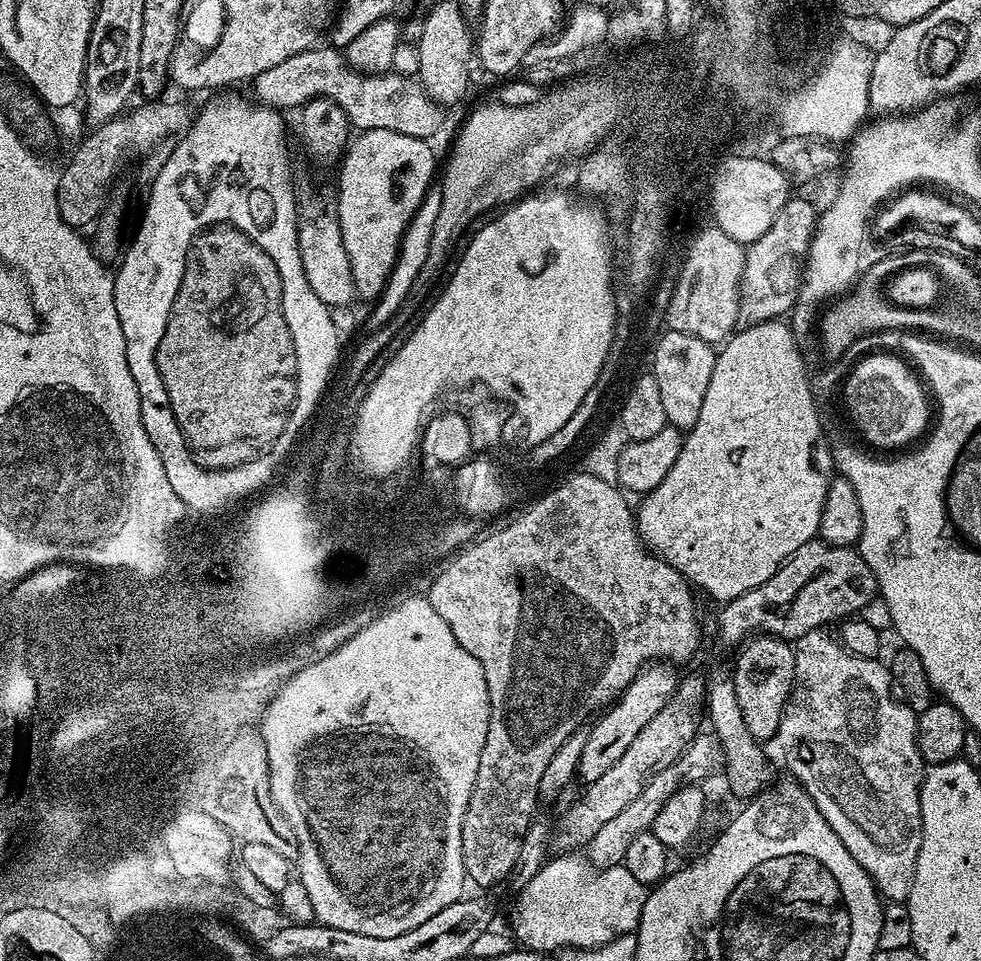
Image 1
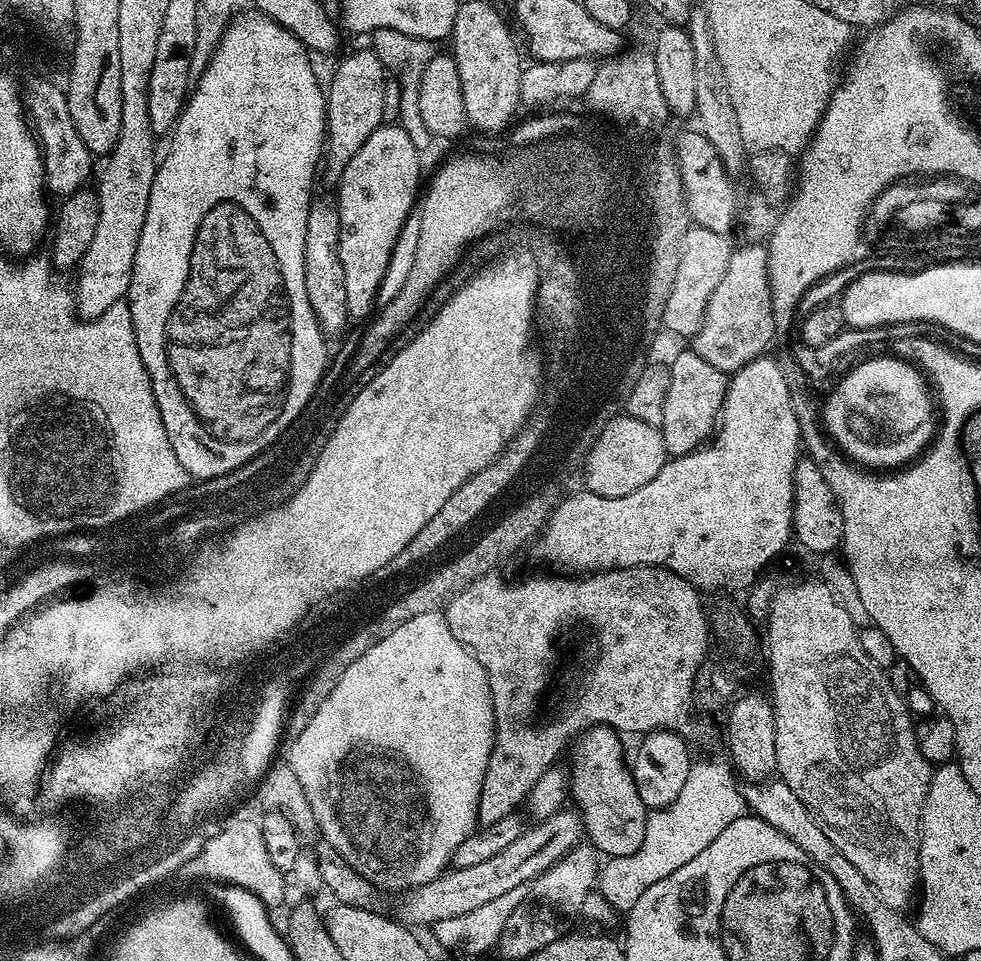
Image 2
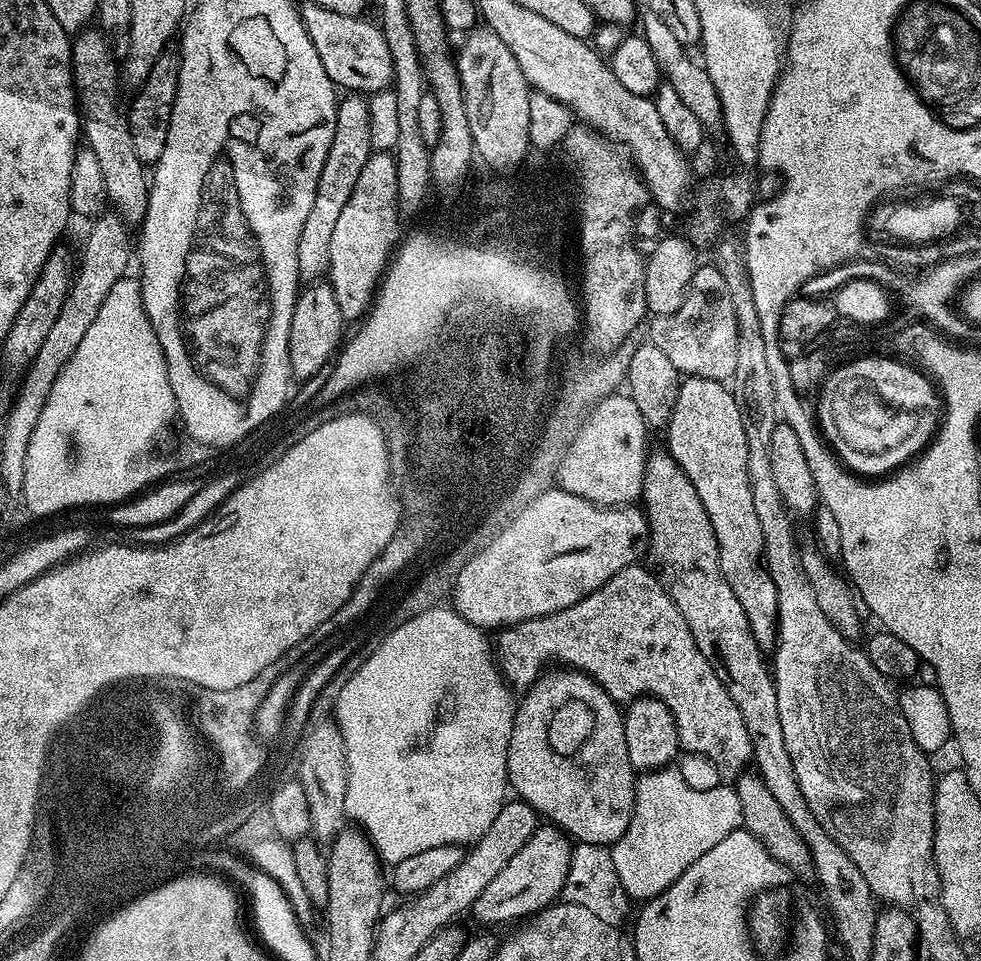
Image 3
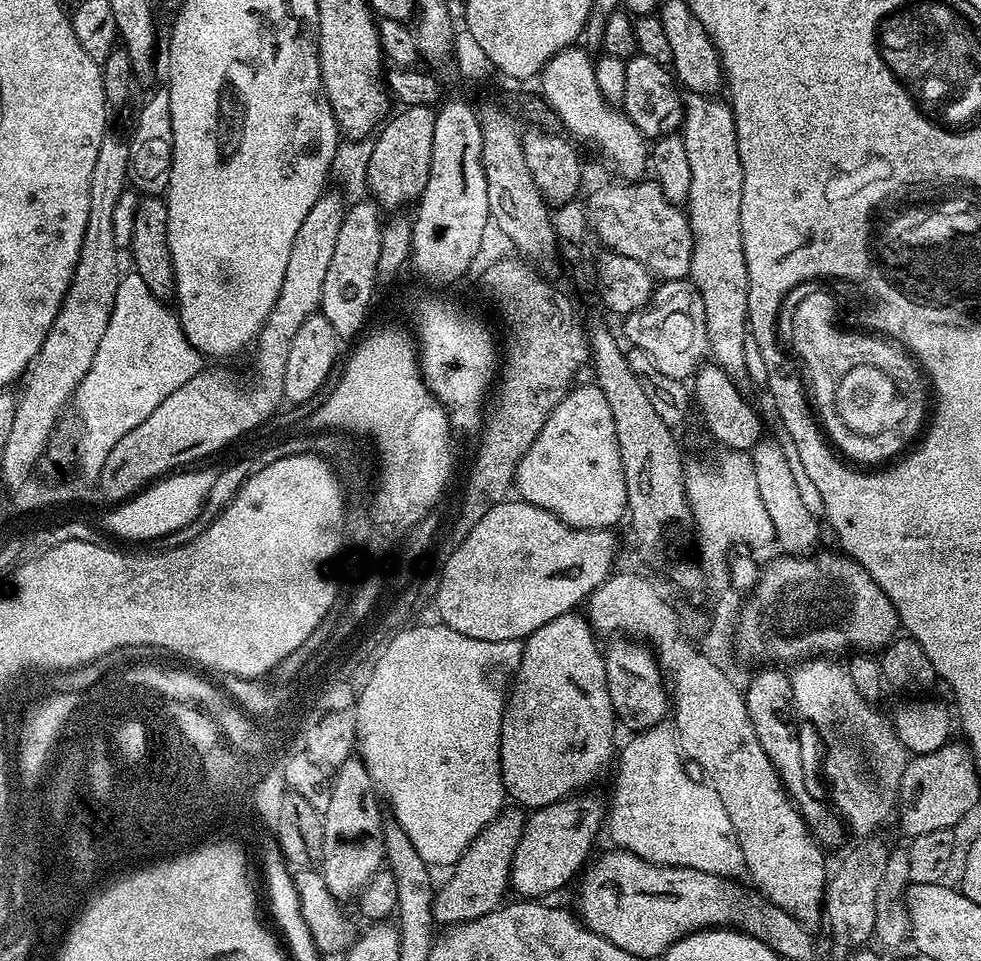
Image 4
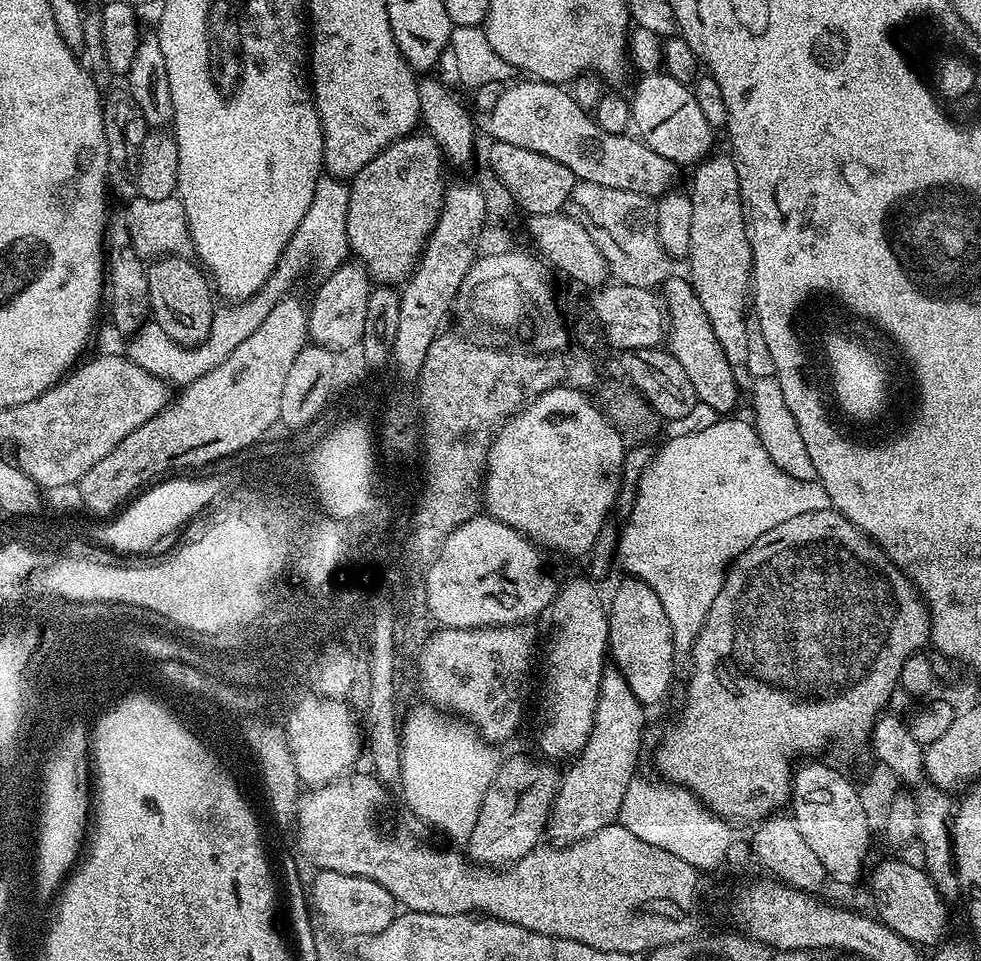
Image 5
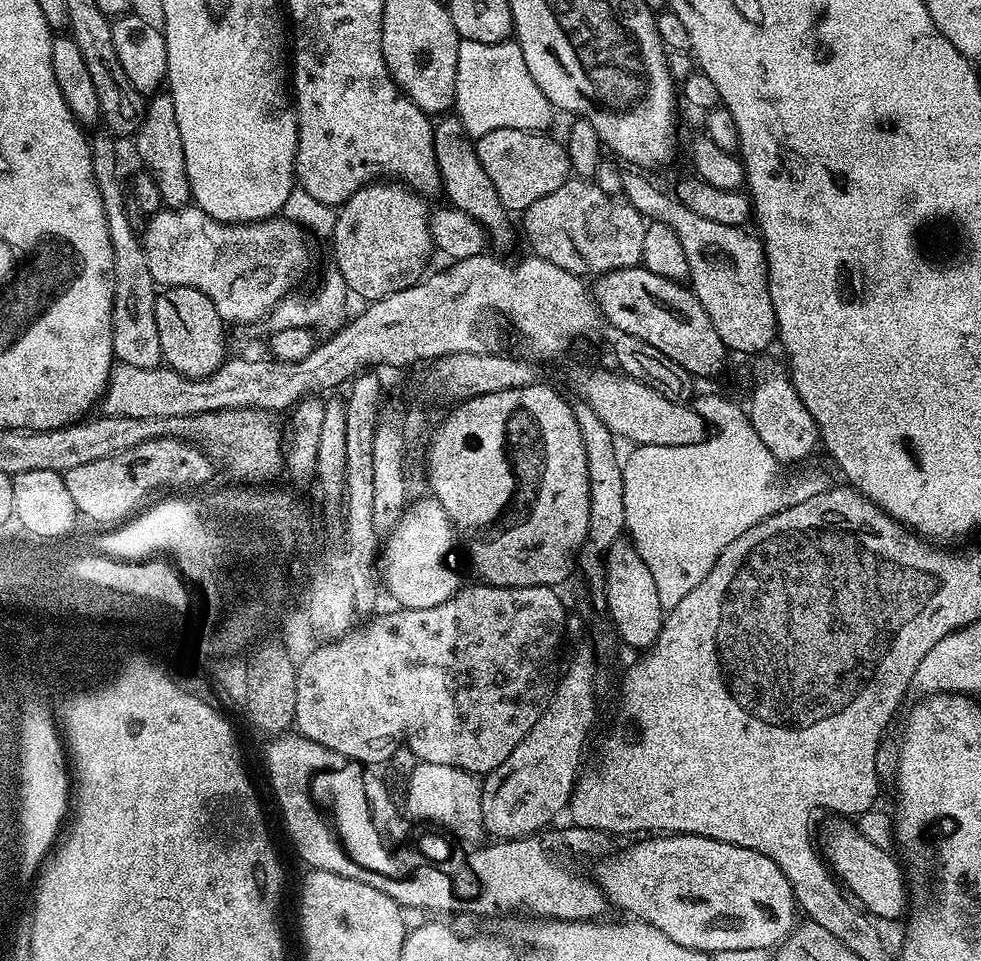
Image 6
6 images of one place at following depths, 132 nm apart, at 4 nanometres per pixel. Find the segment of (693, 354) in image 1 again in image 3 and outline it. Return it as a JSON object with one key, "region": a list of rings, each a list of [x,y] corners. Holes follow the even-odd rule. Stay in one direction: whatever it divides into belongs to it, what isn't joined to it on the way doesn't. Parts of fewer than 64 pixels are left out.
{"region":[[[687,377],[678,390],[666,435],[669,454],[686,470],[686,478],[694,482],[694,490],[706,506],[710,526],[714,526],[718,538],[720,569],[730,582],[730,590],[742,602],[742,610],[746,610],[758,646],[762,650],[775,649],[778,590],[766,567],[762,525],[754,510],[754,494],[750,494],[746,430],[731,387],[722,380]]]}

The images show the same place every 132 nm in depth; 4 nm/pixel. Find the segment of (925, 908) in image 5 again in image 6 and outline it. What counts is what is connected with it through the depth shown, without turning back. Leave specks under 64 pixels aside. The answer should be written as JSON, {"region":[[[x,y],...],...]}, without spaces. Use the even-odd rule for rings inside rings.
{"region":[[[832,818],[824,828],[822,850],[836,878],[851,895],[861,899],[864,911],[877,921],[896,920],[909,911],[910,888],[908,892],[908,884],[904,881],[899,862],[891,856],[889,849],[879,848],[870,842],[851,819]]]}

